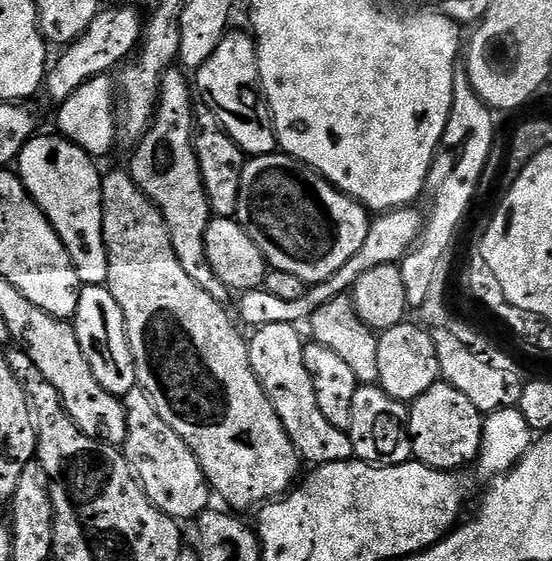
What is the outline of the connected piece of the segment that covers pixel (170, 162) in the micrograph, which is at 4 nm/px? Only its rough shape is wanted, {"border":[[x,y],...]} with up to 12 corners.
{"border":[[176,67],[132,157],[182,271],[227,306],[204,236],[214,214],[192,146],[194,89]]}

